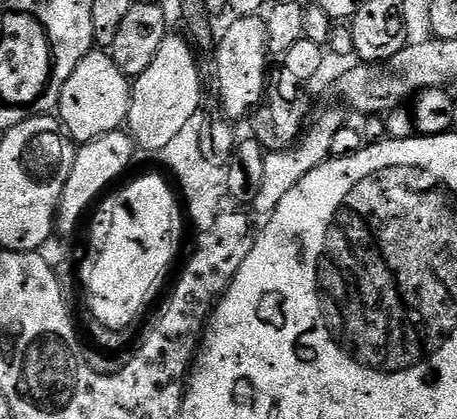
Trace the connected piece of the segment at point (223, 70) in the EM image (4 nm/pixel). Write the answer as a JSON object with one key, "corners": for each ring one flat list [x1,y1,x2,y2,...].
{"corners":[[261,16,234,17,231,25,220,33,217,42,218,97,227,118,249,118,267,96,266,90,266,23]]}

